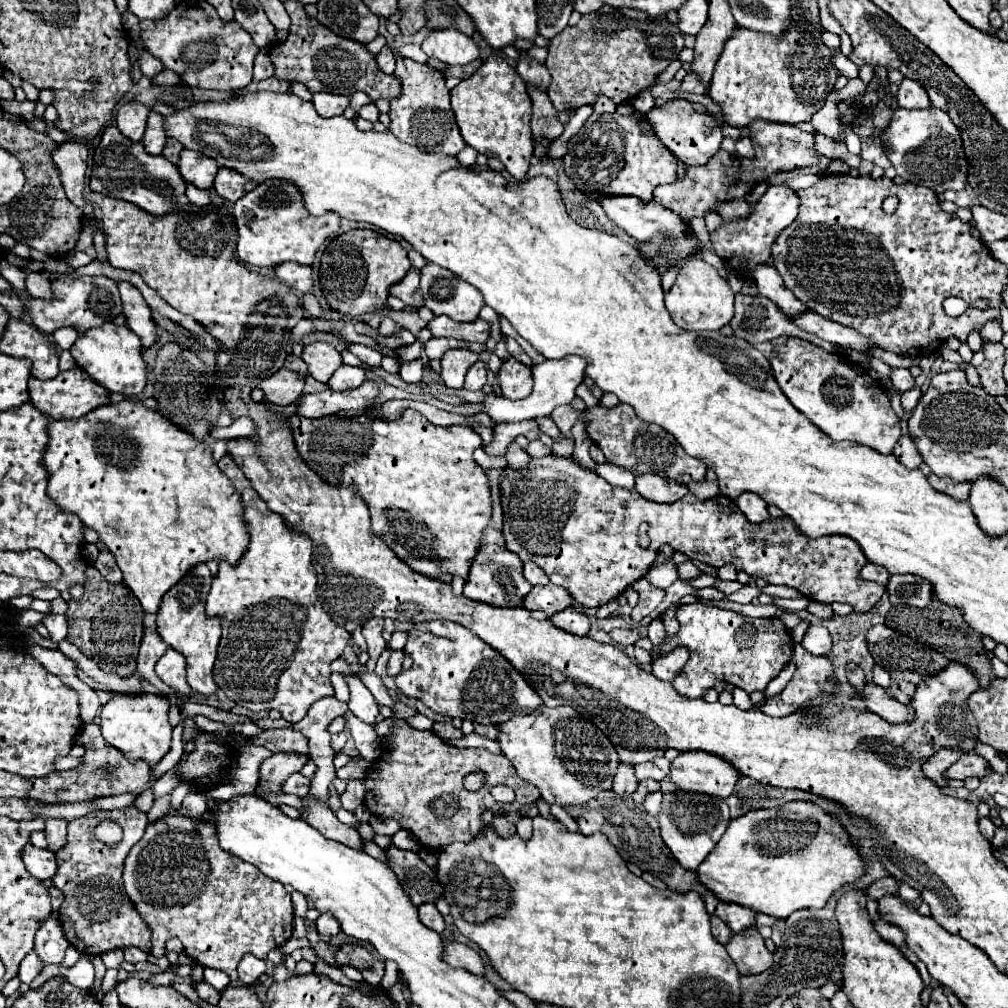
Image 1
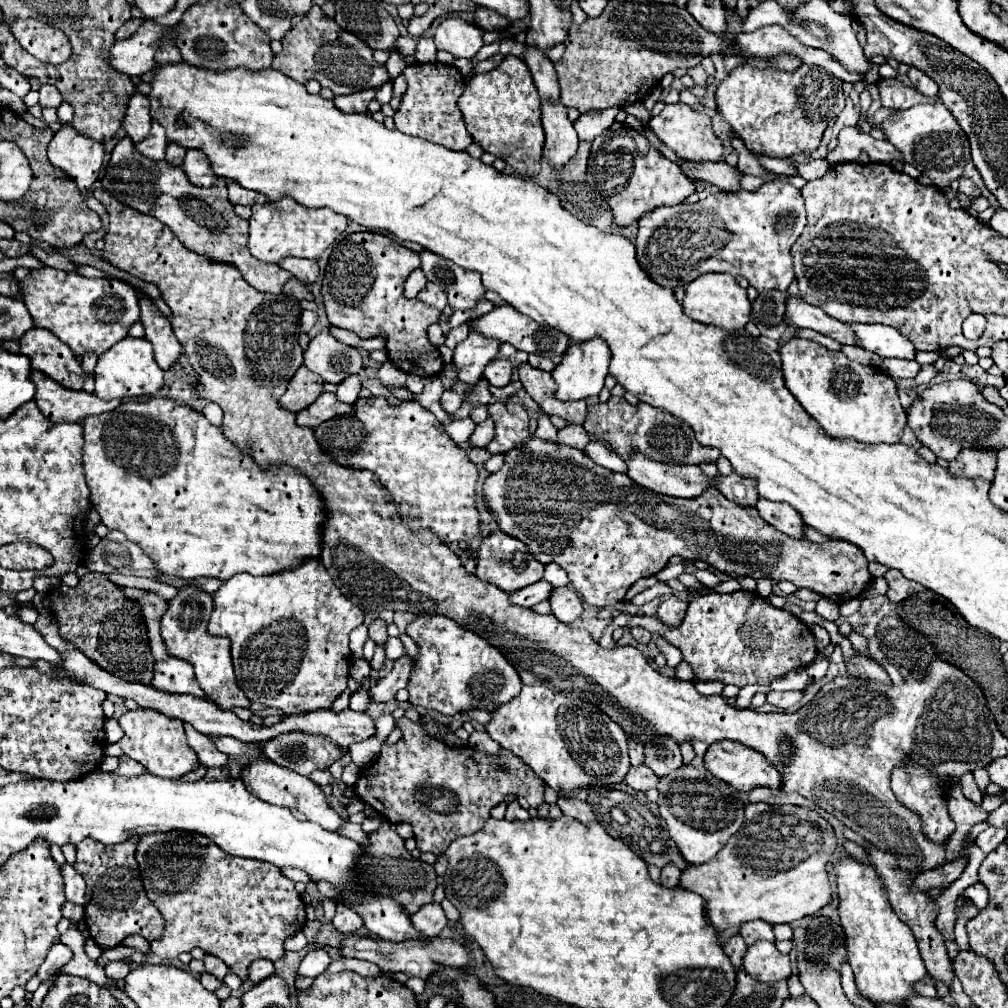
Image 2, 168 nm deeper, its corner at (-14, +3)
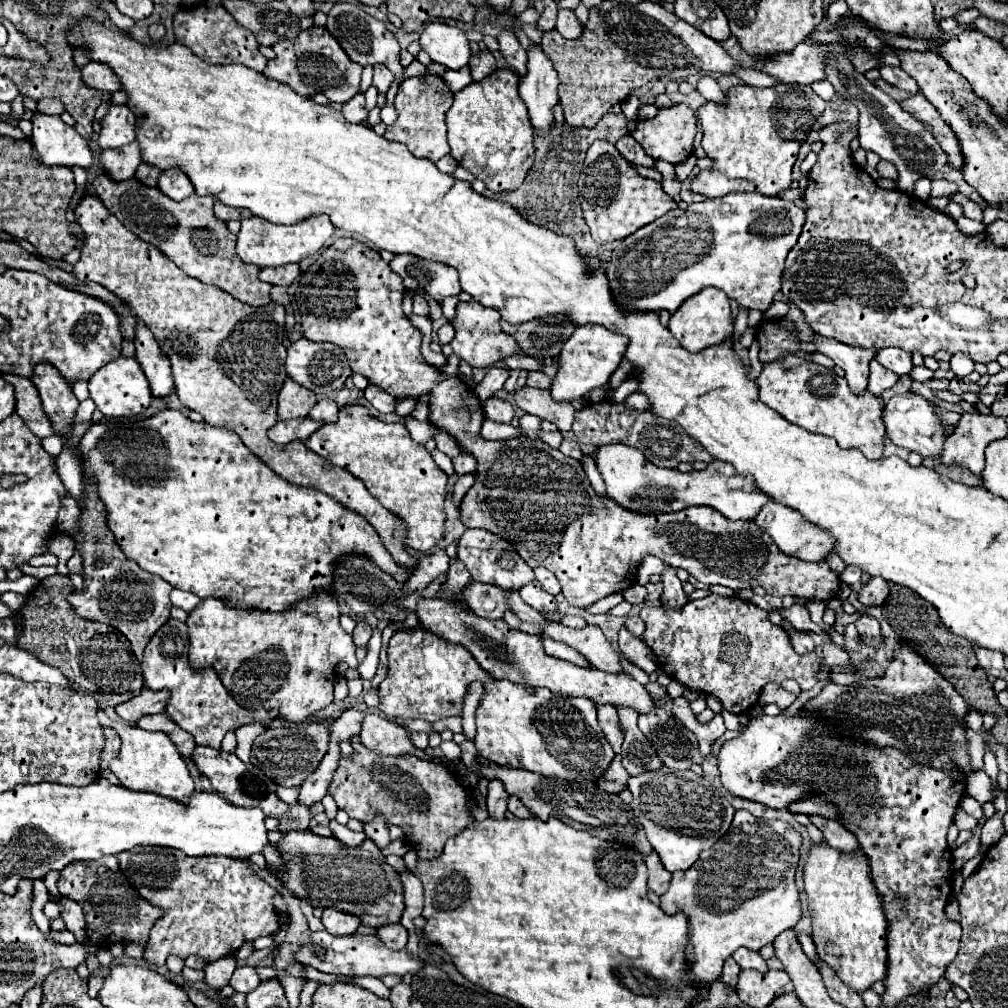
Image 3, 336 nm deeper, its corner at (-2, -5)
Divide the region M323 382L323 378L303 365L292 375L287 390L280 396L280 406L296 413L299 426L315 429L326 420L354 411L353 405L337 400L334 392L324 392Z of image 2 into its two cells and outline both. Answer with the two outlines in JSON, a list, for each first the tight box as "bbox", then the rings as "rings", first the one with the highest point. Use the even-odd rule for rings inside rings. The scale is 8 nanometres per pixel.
[{"bbox":[280,365,323,413],"rings":[[[304,365],[300,366],[287,384],[287,390],[280,396],[280,406],[293,413],[300,412],[300,410],[313,404],[318,396],[322,395],[323,382],[323,378],[318,374],[311,372]]]},{"bbox":[295,391,354,429],"rings":[[[323,391],[322,395],[318,396],[313,404],[296,413],[295,420],[299,426],[315,429],[326,420],[342,415],[350,415],[352,411],[354,411],[353,405],[337,400],[334,392]]]}]

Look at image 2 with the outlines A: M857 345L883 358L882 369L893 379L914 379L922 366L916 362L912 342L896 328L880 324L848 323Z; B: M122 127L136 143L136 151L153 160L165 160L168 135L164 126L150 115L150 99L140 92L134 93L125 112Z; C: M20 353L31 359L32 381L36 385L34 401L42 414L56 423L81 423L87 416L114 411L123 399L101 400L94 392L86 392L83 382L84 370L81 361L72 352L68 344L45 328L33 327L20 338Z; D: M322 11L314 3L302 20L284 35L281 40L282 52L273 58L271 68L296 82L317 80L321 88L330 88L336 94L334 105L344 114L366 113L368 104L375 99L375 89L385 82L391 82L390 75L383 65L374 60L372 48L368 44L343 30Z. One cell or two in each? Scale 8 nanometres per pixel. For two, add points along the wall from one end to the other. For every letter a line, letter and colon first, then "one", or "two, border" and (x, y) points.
A: two, border (883, 359), (889, 357), (914, 360)
B: two, border (153, 119), (150, 122), (148, 134), (136, 143)
C: two, border (33, 369), (39, 369), (63, 386), (71, 387), (74, 390), (82, 388)
D: two, border (374, 89), (362, 89), (354, 93), (336, 95)

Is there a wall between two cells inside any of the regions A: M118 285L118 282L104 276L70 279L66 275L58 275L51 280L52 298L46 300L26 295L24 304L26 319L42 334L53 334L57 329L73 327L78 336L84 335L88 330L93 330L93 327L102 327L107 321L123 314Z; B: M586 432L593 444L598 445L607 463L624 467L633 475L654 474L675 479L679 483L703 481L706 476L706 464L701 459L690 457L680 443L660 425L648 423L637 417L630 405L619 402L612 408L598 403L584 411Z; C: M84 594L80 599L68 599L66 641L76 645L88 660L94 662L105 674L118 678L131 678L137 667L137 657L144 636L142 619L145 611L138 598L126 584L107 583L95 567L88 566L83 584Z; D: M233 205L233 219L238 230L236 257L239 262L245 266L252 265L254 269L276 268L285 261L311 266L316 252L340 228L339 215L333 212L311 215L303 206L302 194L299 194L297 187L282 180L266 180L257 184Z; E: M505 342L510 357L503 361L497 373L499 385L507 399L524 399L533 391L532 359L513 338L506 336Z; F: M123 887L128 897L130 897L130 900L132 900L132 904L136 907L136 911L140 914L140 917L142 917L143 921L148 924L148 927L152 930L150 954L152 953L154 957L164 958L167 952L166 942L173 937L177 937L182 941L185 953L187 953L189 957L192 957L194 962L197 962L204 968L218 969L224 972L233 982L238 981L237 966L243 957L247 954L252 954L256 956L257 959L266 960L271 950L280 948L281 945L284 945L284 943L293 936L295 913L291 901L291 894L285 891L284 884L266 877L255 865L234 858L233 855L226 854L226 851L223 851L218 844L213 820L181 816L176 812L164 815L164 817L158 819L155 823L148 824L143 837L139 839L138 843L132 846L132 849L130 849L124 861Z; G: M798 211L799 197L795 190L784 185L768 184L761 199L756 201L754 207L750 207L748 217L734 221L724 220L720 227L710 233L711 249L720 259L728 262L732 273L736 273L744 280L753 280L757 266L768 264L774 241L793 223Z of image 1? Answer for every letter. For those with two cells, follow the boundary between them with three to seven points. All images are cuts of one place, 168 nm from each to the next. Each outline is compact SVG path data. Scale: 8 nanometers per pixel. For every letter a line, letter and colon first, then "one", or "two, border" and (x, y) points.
A: one
B: one
C: one
D: one
E: two, border (510, 356), (520, 361), (530, 368)
F: one
G: one

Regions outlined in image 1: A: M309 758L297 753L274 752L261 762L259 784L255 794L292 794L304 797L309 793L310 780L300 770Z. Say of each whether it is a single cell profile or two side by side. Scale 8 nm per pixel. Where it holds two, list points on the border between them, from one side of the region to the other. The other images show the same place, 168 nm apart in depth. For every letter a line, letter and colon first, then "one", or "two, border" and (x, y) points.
A: two, border (299, 772), (290, 774), (279, 785), (281, 792)

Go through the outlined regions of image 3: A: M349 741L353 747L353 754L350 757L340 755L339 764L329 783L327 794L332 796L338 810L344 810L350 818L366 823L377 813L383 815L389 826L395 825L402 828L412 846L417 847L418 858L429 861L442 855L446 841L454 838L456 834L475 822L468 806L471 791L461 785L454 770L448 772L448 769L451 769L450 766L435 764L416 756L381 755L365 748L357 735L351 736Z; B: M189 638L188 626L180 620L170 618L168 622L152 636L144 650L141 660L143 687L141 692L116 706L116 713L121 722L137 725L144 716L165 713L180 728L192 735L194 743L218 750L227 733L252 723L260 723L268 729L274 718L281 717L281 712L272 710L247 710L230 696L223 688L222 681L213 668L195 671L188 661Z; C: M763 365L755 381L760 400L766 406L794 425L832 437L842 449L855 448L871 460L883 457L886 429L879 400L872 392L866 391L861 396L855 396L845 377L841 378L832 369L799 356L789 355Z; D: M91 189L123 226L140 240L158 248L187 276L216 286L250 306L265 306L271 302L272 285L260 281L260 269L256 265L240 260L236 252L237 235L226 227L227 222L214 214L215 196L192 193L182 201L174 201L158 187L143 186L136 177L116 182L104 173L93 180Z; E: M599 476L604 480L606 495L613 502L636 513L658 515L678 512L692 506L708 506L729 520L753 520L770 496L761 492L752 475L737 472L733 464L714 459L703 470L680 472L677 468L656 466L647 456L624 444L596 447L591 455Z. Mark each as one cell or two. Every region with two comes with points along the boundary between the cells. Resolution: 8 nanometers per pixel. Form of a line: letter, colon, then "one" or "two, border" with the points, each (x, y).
A: one
B: two, border (143, 687), (152, 690), (165, 689), (168, 692), (165, 712)
C: one
D: one
E: one

